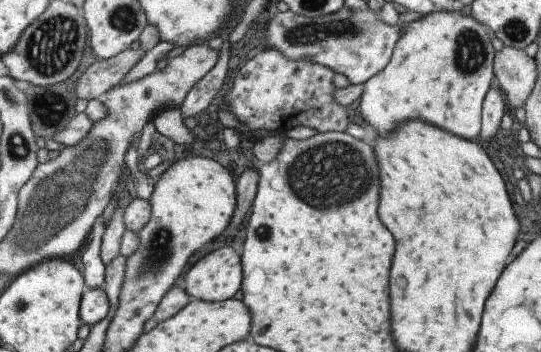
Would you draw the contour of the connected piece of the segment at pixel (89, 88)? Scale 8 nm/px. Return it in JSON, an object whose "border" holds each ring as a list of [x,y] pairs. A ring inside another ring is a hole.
{"border":[[[138,46],[135,50],[128,47],[116,56],[106,60],[96,60],[78,78],[74,96],[76,98],[100,99],[103,94],[118,84],[126,72],[144,56],[144,51]]]}

